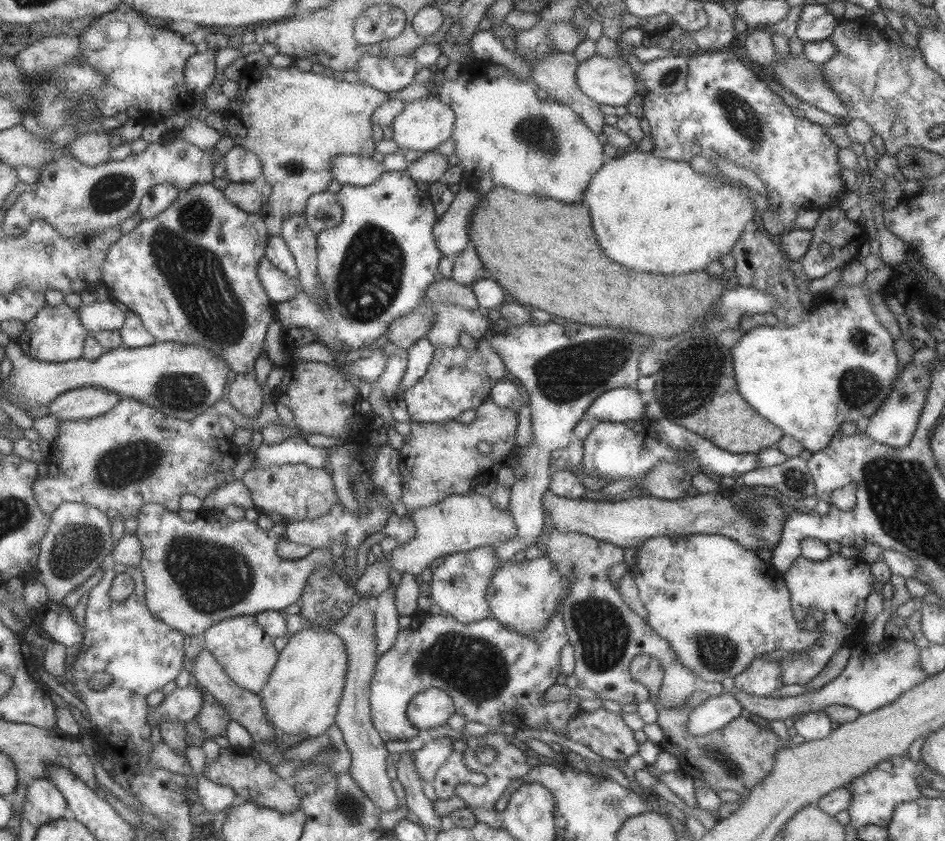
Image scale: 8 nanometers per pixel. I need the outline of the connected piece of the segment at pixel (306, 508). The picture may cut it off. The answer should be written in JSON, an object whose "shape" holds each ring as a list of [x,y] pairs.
{"shape":[[[283,464],[269,467],[250,468],[245,471],[242,482],[250,499],[253,501],[254,509],[258,513],[270,515],[275,520],[284,524],[289,522],[301,522],[302,520],[313,520],[323,516],[337,503],[337,495],[333,490],[330,474],[321,468],[309,468],[306,464]]]}

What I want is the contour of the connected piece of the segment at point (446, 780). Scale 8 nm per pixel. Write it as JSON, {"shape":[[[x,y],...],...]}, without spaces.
{"shape":[[[452,752],[436,770],[431,784],[438,799],[454,796],[454,788],[459,783],[475,786],[485,784],[486,776],[480,772],[471,772],[462,761],[461,752]]]}

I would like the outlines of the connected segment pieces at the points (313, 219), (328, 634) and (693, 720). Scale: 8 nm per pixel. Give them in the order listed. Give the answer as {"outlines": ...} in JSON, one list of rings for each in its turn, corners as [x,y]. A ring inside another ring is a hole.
{"outlines":[[[[313,193],[306,200],[304,208],[305,222],[316,234],[324,228],[339,225],[343,218],[341,205],[333,193]]],[[[303,628],[288,638],[265,687],[259,692],[266,719],[285,734],[304,734],[314,738],[334,723],[347,672],[347,653],[343,641],[330,629]]],[[[725,691],[714,697],[707,697],[703,704],[697,705],[695,710],[689,712],[688,733],[694,737],[710,736],[711,732],[718,728],[723,728],[725,724],[730,723],[735,717],[744,714],[742,706],[738,700],[729,692]]]]}

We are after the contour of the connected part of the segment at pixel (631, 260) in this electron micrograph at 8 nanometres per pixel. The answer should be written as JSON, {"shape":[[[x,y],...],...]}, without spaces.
{"shape":[[[634,148],[606,159],[591,177],[583,202],[591,212],[591,226],[605,256],[633,270],[665,275],[704,270],[712,260],[720,260],[721,256],[730,254],[736,238],[743,232],[743,226],[754,216],[751,200],[739,189],[703,178],[689,167],[689,161],[657,158],[652,151],[641,152]]]}

